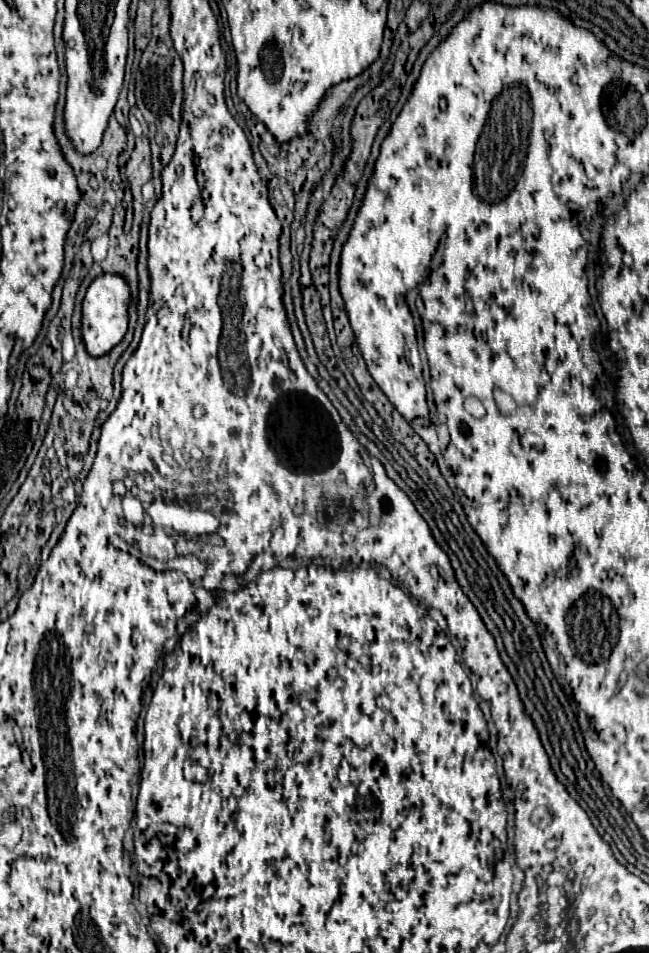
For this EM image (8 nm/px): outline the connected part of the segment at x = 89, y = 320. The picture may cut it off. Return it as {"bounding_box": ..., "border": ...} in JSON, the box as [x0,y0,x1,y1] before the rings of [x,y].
{"bounding_box":[82,275,128,357],"border":[[[100,275],[90,283],[82,303],[82,341],[88,355],[102,357],[120,343],[128,327],[128,297],[128,285],[118,275]]]}

